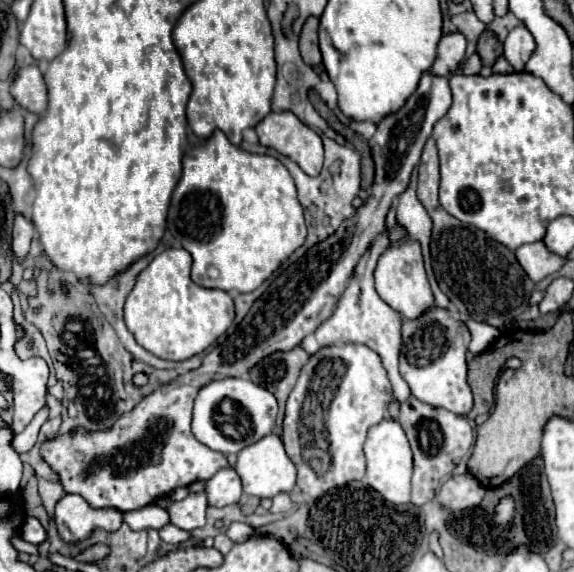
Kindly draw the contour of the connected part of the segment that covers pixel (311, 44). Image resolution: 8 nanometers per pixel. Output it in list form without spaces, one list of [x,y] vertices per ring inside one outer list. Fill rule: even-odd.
[[[309,16],[303,24],[301,38],[299,38],[301,56],[303,56],[305,64],[309,64],[309,66],[315,66],[321,62],[321,52],[319,52],[319,44],[317,44],[317,26],[319,26],[319,18]]]

